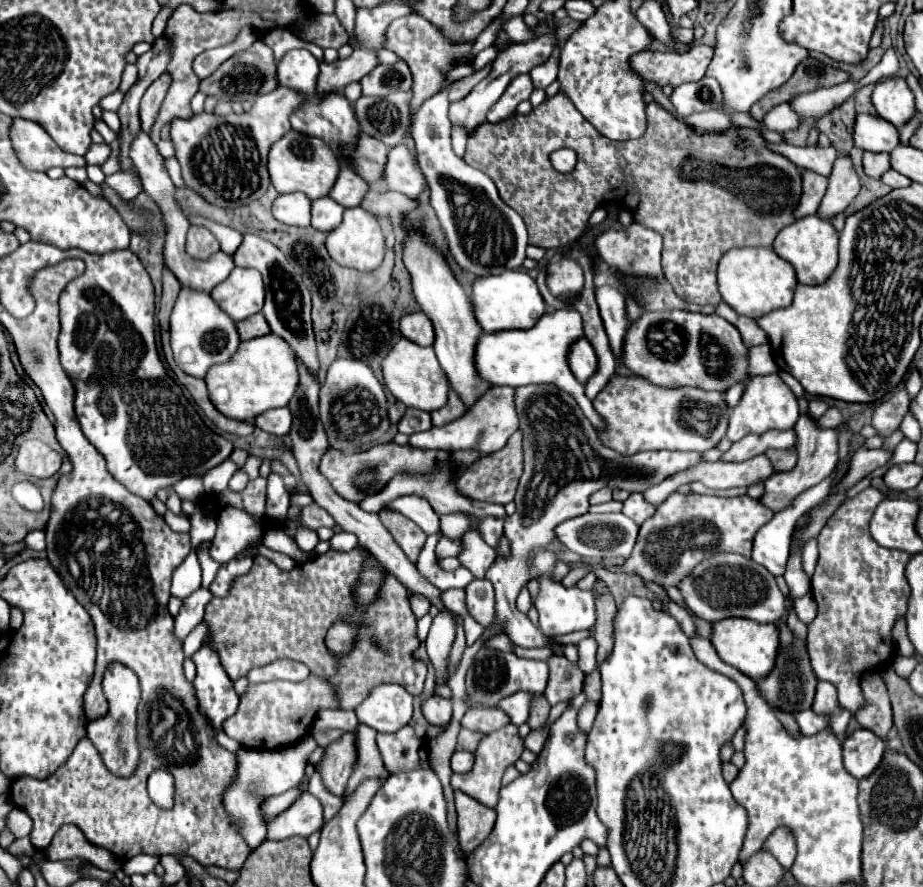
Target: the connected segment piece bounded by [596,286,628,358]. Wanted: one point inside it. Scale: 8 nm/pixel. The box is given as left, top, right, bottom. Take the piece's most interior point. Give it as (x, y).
(610, 301)

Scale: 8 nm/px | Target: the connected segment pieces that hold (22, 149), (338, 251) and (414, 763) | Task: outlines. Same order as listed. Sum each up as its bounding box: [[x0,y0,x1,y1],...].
[[10,120,86,172],[326,208,386,272],[376,724,432,774]]

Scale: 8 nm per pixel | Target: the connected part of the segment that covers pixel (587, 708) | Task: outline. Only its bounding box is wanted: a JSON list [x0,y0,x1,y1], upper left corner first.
[578,702,598,734]

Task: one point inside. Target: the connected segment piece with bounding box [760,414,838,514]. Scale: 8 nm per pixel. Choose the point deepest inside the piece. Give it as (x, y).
(817, 448)

